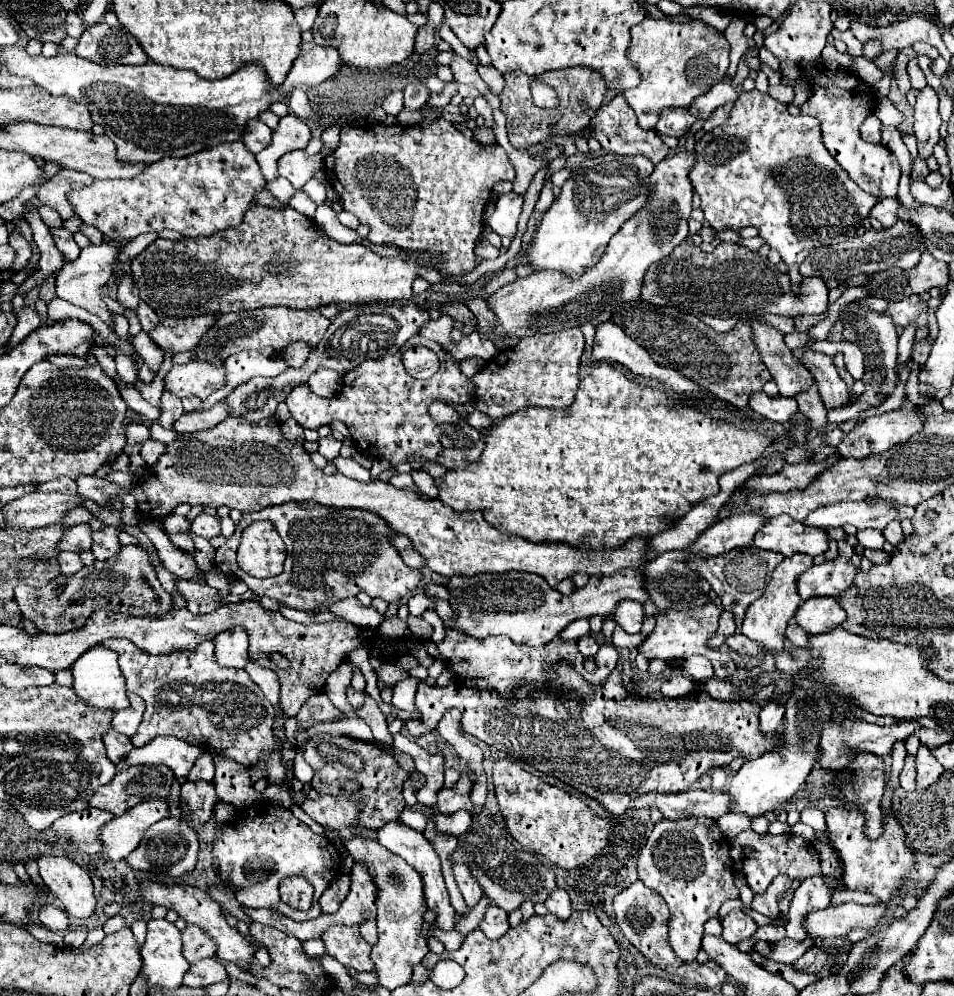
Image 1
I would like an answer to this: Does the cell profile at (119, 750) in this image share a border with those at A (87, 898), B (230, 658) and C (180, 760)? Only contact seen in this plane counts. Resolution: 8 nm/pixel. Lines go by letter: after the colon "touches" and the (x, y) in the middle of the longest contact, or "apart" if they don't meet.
A: apart
B: apart
C: touches (124, 757)

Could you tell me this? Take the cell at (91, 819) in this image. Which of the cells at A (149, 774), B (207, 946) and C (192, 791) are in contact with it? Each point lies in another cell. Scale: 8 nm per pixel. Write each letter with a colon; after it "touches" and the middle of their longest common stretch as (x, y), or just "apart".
A: touches (101, 809)
B: apart
C: apart

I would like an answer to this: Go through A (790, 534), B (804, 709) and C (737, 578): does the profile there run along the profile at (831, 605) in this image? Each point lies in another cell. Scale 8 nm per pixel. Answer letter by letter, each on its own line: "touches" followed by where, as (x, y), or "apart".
A: apart
B: apart
C: apart

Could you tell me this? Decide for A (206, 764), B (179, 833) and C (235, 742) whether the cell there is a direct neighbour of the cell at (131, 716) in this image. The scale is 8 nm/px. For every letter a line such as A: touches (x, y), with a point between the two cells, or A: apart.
A: apart
B: apart
C: touches (142, 713)

